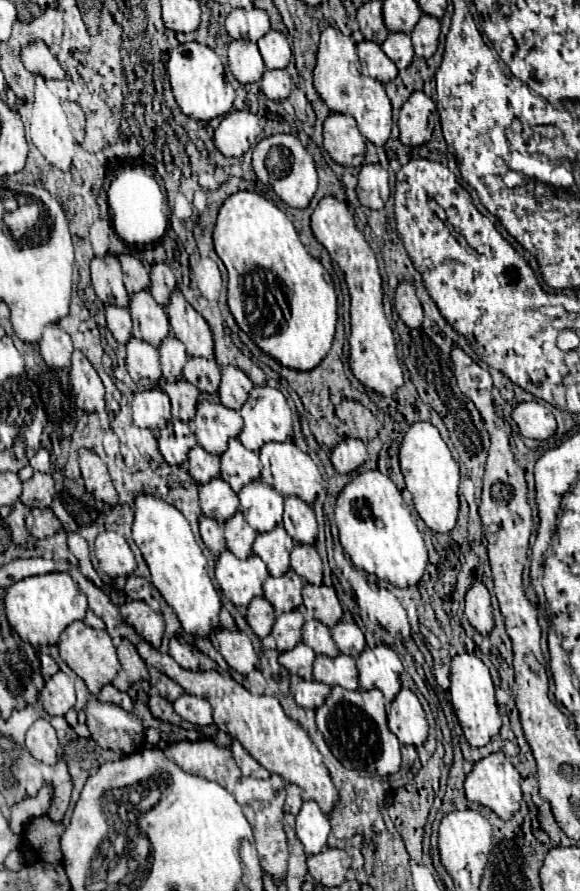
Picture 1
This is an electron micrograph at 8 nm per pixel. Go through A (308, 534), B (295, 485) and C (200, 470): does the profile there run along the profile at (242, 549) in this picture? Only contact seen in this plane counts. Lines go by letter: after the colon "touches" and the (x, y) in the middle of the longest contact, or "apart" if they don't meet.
A: apart
B: apart
C: apart

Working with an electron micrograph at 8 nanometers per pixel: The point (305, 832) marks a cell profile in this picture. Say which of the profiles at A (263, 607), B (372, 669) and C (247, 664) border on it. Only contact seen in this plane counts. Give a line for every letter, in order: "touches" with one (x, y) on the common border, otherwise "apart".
A: apart
B: apart
C: apart

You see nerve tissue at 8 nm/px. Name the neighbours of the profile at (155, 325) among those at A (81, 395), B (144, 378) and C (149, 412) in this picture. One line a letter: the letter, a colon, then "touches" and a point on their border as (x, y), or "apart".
A: apart
B: touches (145, 340)
C: apart

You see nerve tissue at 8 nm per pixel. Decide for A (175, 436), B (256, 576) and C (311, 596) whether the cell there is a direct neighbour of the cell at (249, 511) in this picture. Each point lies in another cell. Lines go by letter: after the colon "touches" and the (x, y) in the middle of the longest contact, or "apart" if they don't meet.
A: apart
B: apart
C: apart

